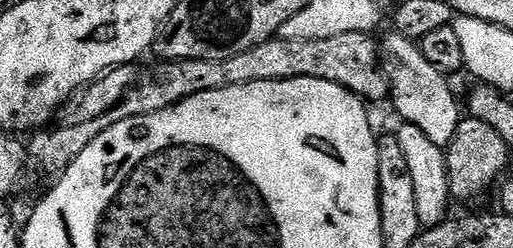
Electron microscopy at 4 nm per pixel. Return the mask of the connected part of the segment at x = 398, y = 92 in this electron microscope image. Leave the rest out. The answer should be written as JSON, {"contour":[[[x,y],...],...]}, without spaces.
{"contour":[[[388,33],[387,39],[381,42],[381,61],[383,71],[393,76],[389,82],[389,98],[395,101],[395,110],[403,117],[408,126],[421,128],[433,144],[444,148],[450,146],[453,136],[457,136],[457,128],[461,121],[461,102],[455,99],[451,91],[448,75],[442,74],[419,51],[418,45],[412,39],[400,34]]]}

